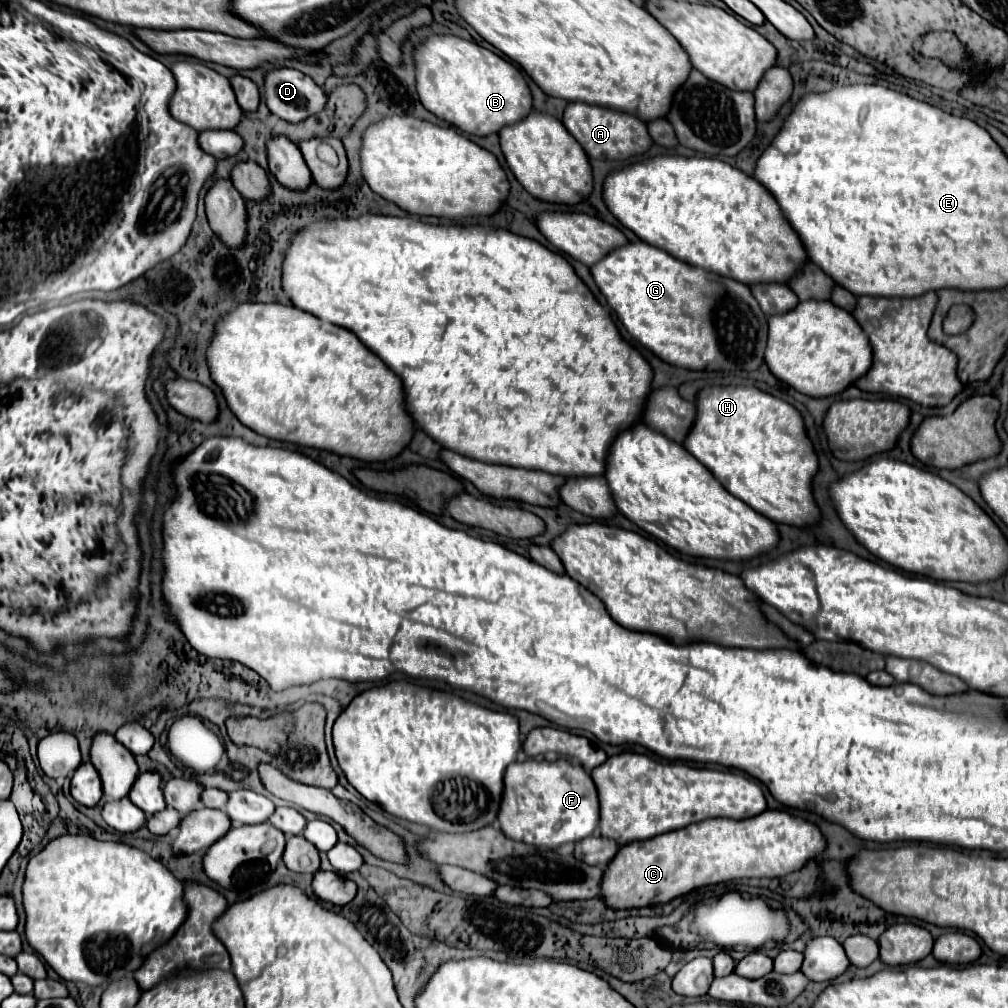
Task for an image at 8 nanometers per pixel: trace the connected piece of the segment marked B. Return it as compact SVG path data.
M445 33L427 35L413 51L415 87L427 111L471 135L491 135L519 121L533 105L521 71L497 53Z

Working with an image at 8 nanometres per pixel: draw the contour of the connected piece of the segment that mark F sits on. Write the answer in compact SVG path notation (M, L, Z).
M565 759L559 761L535 761L513 763L505 771L505 791L499 811L501 831L511 841L523 841L535 847L557 849L565 843L577 843L599 825L599 797L595 783L581 765L573 765Z

